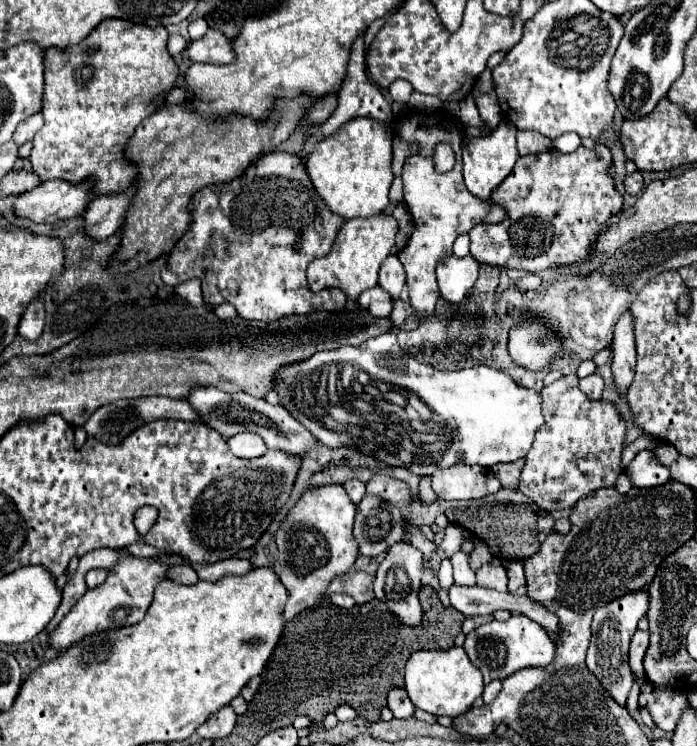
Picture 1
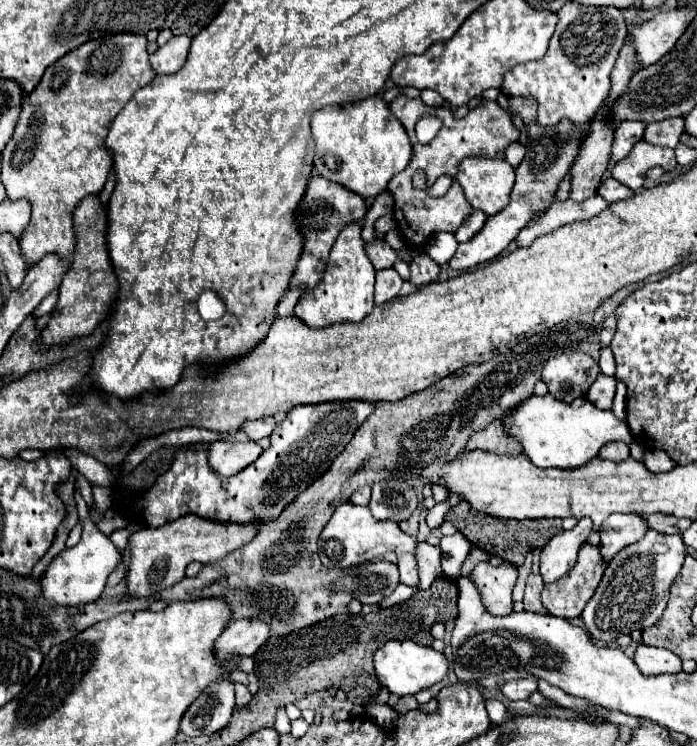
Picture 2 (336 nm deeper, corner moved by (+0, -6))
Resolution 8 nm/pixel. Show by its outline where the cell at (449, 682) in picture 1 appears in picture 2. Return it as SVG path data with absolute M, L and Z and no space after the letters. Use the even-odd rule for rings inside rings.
M388 641L384 647L380 647L374 653L374 669L382 687L386 687L396 697L406 697L406 695L416 695L418 691L430 689L432 685L440 683L448 675L450 665L448 659L442 653L434 651L432 647L422 647L412 641L402 641L402 643Z

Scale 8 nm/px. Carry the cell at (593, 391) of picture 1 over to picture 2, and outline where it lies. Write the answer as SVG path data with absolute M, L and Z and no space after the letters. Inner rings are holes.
M598 375L598 379L594 381L594 385L588 389L586 397L588 401L592 401L598 409L612 409L612 401L614 401L614 391L616 391L616 381L612 377L606 375Z

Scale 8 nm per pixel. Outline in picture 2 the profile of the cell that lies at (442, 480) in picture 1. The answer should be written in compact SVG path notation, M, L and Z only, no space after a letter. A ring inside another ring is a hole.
M572 353L548 359L542 371L542 379L548 385L550 395L570 403L572 399L586 395L598 373L598 363L590 355Z

